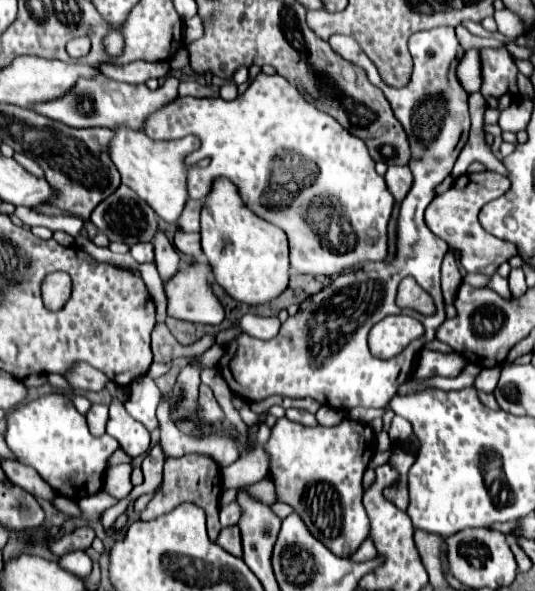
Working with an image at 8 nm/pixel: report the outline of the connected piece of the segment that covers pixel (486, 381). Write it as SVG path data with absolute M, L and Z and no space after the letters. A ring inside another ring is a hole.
M501 367L483 369L481 375L479 375L479 381L475 381L475 387L477 387L479 391L493 393L493 389L497 387L497 381L499 381L499 371L501 371Z

